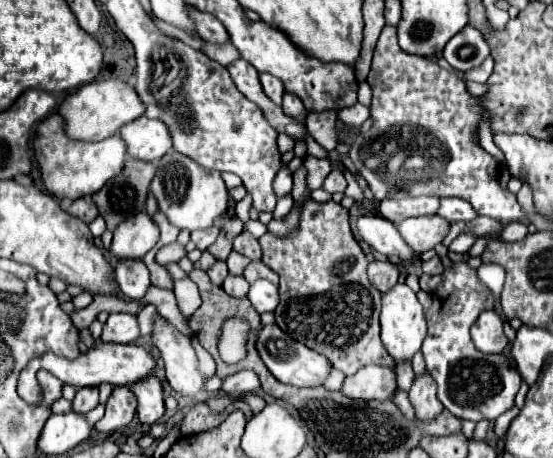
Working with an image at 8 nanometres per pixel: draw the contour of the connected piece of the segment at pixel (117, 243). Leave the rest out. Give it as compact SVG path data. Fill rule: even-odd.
M147 211L129 217L113 231L111 253L117 259L135 257L141 259L159 239L159 227Z

